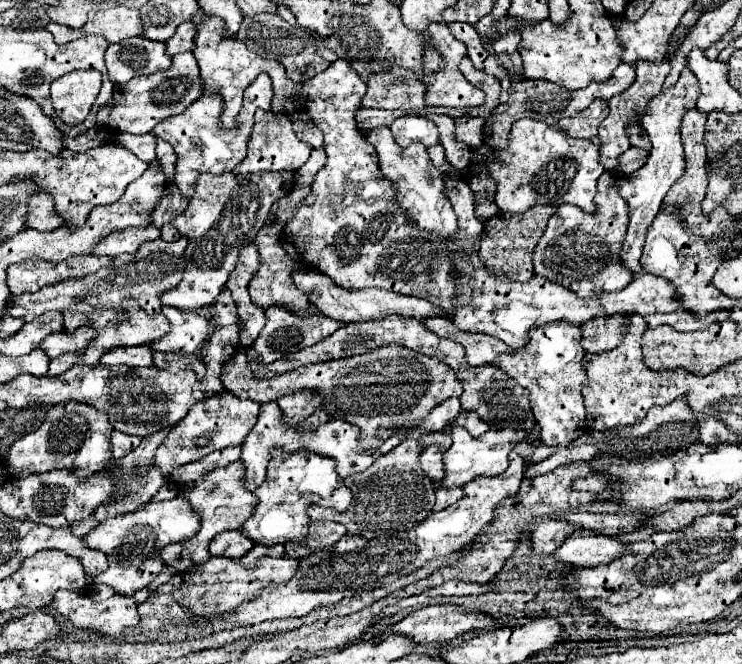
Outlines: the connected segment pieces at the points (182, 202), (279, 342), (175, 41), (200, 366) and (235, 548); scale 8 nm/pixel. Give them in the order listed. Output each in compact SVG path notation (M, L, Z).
M170 183L166 187L166 193L160 205L156 207L156 213L152 213L152 225L156 225L162 231L164 241L176 241L180 237L176 227L172 227L172 219L180 215L186 209L186 205L188 205L188 199L180 195L174 183Z
M272 307L272 309L266 309L266 325L264 325L262 333L258 335L258 339L254 341L252 347L258 351L262 363L268 365L268 363L278 359L276 353L294 353L298 349L312 347L318 341L322 341L324 337L332 335L342 325L344 325L342 321L334 321L330 317L324 317L324 315L304 315L304 317L300 317L300 315L290 313L284 307Z
M192 21L178 25L176 33L166 41L166 53L172 57L172 55L182 53L182 51L192 51L194 37L196 37L196 25Z
M154 351L154 365L160 369L166 369L170 373L180 369L190 369L198 377L204 377L204 363L198 359L198 355L180 355L180 353L156 353Z
M224 531L216 535L210 543L210 555L214 557L228 557L228 559L240 559L244 553L248 553L254 547L254 543L242 533L242 531Z

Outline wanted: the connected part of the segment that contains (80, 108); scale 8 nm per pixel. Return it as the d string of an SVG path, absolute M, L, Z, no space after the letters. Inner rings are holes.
M75 70L52 83L52 101L66 125L80 125L90 113L102 85L97 70Z

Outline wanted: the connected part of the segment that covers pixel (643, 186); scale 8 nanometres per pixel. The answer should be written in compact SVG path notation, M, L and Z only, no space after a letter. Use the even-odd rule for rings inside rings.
M684 69L678 83L672 89L662 91L658 97L654 97L648 103L648 107L644 111L644 117L640 121L640 125L644 127L644 131L648 133L648 137L652 141L652 151L650 151L650 157L648 157L644 167L640 167L638 171L622 177L620 191L618 191L620 197L628 203L628 211L630 211L630 221L628 221L626 237L622 241L620 261L634 275L638 275L642 271L640 255L642 255L646 231L652 225L656 213L660 211L664 195L678 181L678 177L684 173L684 147L682 147L682 139L680 139L680 123L682 123L684 113L688 109L696 107L696 97L698 95L700 95L700 85L698 85L694 73L690 69Z

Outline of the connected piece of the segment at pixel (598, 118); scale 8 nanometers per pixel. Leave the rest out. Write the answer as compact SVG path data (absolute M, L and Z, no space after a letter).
M592 101L590 107L586 107L584 111L580 111L576 117L568 117L568 119L560 119L558 127L568 133L570 137L580 137L580 139L590 139L594 145L598 145L600 141L596 141L598 135L598 125L608 117L608 105L604 101Z

